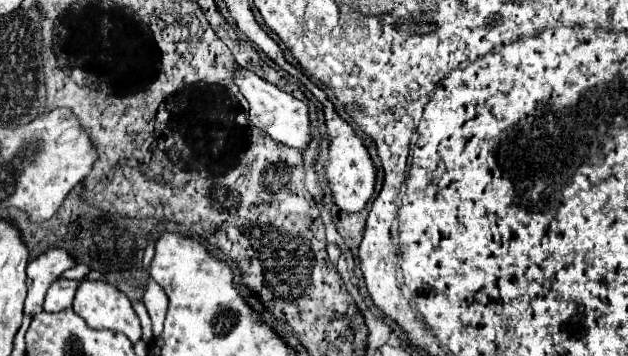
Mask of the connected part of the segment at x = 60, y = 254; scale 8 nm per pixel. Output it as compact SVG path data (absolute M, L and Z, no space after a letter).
M52 248L28 264L28 268L26 268L28 296L26 296L26 304L24 304L26 316L34 316L34 314L42 312L42 302L44 302L48 288L52 286L52 282L58 280L58 276L64 270L68 270L72 266L74 266L72 256L62 248Z

